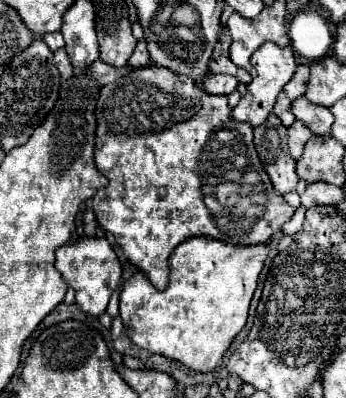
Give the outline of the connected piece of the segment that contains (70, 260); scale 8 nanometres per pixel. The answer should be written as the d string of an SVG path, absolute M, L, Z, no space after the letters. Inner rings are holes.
M79 236L77 240L63 244L61 248L57 248L55 252L55 268L61 272L63 280L75 290L77 296L77 306L93 316L99 316L101 312L105 312L107 302L111 292L117 288L123 266L115 254L115 250L111 248L111 244L107 242L107 238L97 238L97 236Z

